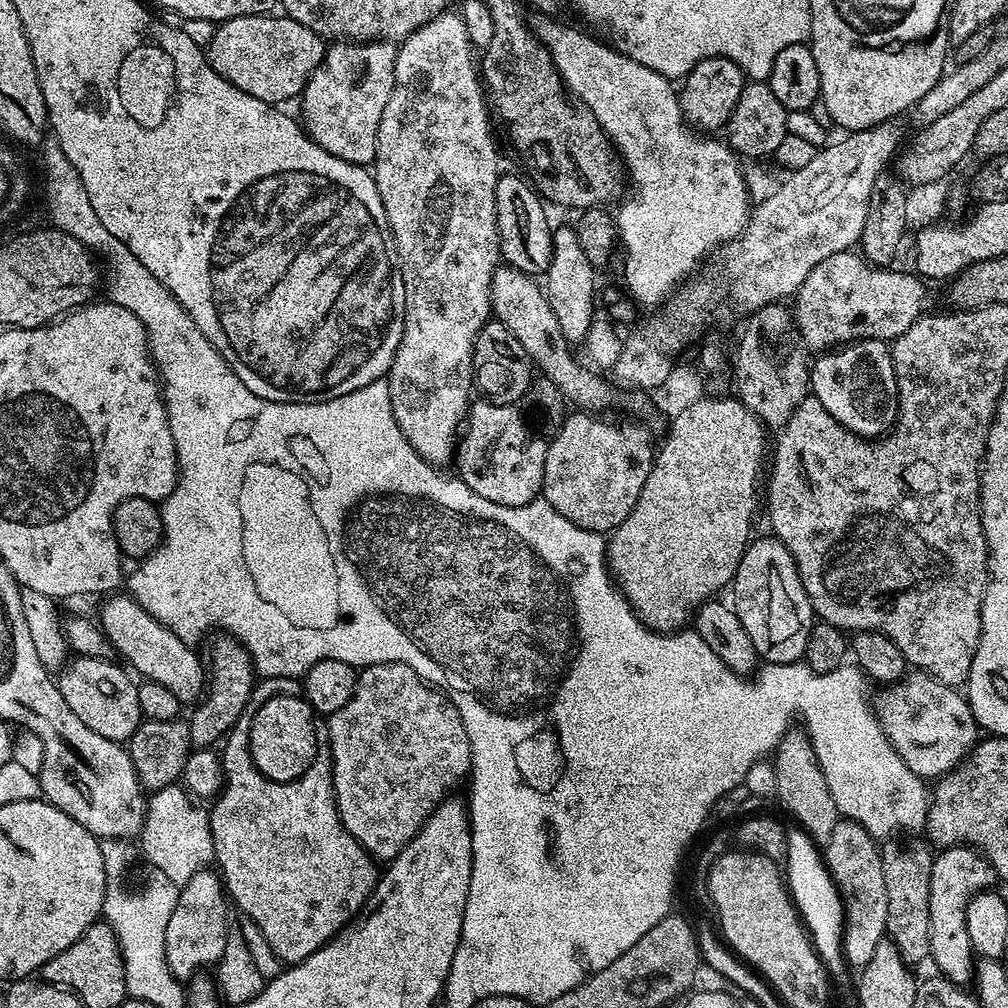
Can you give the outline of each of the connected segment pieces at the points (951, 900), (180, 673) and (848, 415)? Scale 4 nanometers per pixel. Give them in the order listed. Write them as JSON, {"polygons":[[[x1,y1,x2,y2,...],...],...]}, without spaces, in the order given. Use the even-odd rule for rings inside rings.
{"polygons":[[[948,846,941,856,937,855,930,870,930,960,936,963,939,975,956,986,968,986,974,980,974,953,970,942,970,933,966,930,966,906,970,906,970,898,980,892,991,889,998,877,994,866,975,848,967,846]],[[109,595,98,615,99,626,105,638,116,648,116,656,123,657,123,663,137,677,162,682,166,690,172,691,180,699,181,705,195,705,206,691,206,664,201,653,199,656,193,645,182,642,178,634,162,626,162,622,155,620,131,595,120,595]],[[853,340,852,343,843,346,837,346,831,350,825,351,823,354,817,355,815,357,814,363,810,368,810,392,818,398,818,402,822,402,822,406,826,406,826,410,831,416,837,420,844,428,849,428,855,436,862,436,865,438,879,438,892,431,898,410,900,405,900,398,898,395,898,385,896,382,896,371,892,365,892,353,890,351,889,345,883,340]]]}

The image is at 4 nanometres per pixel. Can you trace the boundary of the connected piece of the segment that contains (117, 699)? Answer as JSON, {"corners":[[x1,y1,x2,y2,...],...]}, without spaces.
{"corners":[[76,656,59,669,58,683,62,698,66,698,66,706,70,706,70,710,74,710,74,714,78,714,78,718,90,726,90,730,102,734,102,738,127,742,142,722,138,684,127,667,117,664,112,660]]}

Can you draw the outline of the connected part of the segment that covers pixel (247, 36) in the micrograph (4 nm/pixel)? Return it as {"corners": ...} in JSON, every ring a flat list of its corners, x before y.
{"corners":[[287,14,276,15,239,16,219,21,206,43,206,55,214,71,238,86,238,90,280,106,283,100,295,101,303,93,312,71,324,61,326,40]]}

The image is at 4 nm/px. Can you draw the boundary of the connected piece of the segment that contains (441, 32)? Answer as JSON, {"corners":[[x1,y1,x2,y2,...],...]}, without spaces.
{"corners":[[445,10,436,16,430,22,426,22,424,26,419,28,414,34,410,34,402,43,397,47,396,50,396,69,394,70,394,90,390,94,390,102,386,102,386,110,382,110,382,122,378,126,378,142,376,143,376,159,374,161,374,175,376,178,376,185,378,186,378,194,382,198,382,206,386,210,386,218,390,222,390,230,392,231,392,237,396,243,396,249,398,250,398,258,400,259,400,269,402,270,402,282,406,286,406,310,404,311,404,329,402,330,402,342,398,346,398,350,394,356,394,362,392,368,388,372,386,377,388,382,388,389,390,390,390,398,392,399,392,409,394,410,394,418,398,422,398,426,402,430,402,434,406,434,406,438,414,450,418,450,418,454,422,458,426,458,430,464,437,466,444,466,444,463,453,459,458,443,458,433,461,431,462,425,465,423,468,410,470,407,470,399,468,395,474,392,474,381,472,378,472,351,474,350,474,342,476,336,482,330,482,326,487,324,490,317,492,316,492,276,495,274,498,265,501,263,500,246,499,246,499,234,498,226,496,225,496,187,500,181,502,175,502,169,500,169,500,156,496,153,496,140,492,137,492,128,488,125,488,116,490,117,490,108,486,103,486,93,482,87,481,77,478,75,477,65,474,63,474,49,472,44,468,40,466,34,466,26,462,22,462,18,459,14,452,10]]}

